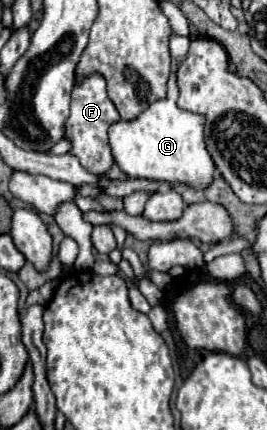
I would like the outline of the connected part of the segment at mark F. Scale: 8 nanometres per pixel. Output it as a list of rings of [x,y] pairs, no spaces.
[[[99,74],[89,76],[83,80],[83,84],[75,86],[71,92],[71,114],[67,118],[67,132],[65,138],[73,142],[71,154],[79,158],[79,162],[91,170],[93,174],[105,174],[105,170],[111,168],[113,156],[109,150],[109,140],[107,140],[107,130],[113,122],[119,120],[119,112],[113,106],[113,102],[107,98],[105,92],[105,80]]]

